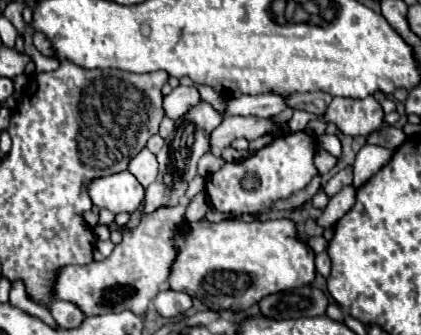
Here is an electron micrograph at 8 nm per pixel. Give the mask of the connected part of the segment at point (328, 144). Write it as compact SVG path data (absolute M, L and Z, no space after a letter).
M323 135L319 139L319 147L323 147L325 151L329 151L335 157L341 157L341 143L339 143L337 135Z

